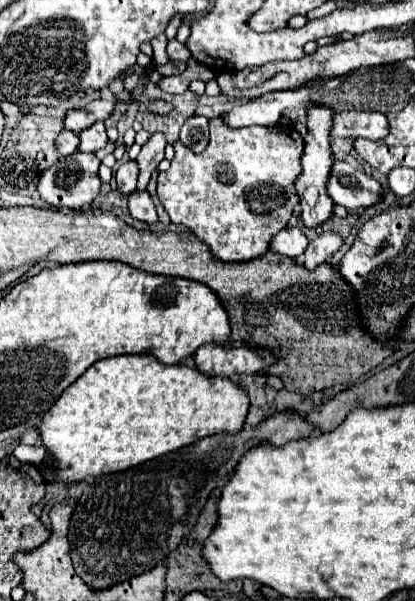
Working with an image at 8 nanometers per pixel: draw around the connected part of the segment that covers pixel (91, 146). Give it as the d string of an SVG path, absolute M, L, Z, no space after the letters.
M94 123L94 127L88 127L80 133L80 151L84 153L96 153L100 149L104 149L108 143L108 137L106 137L106 129L104 129L104 123Z

